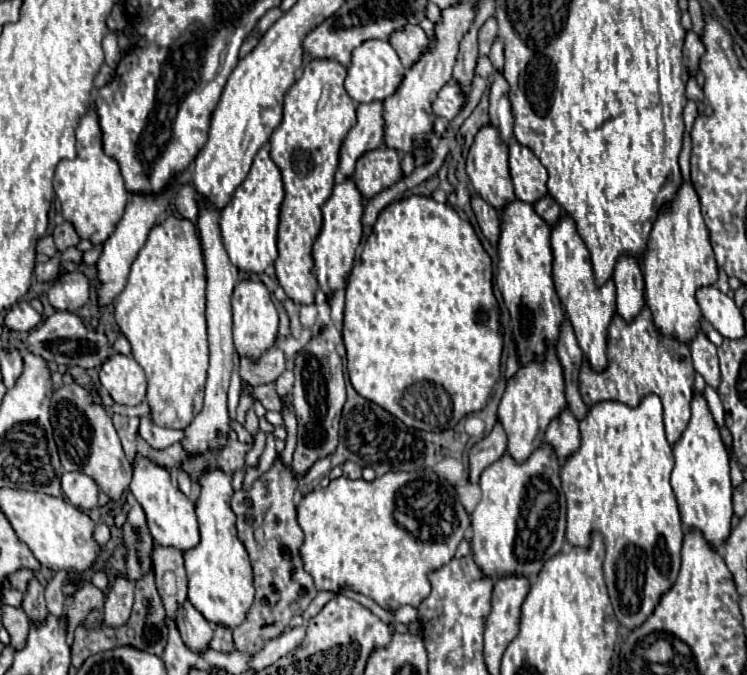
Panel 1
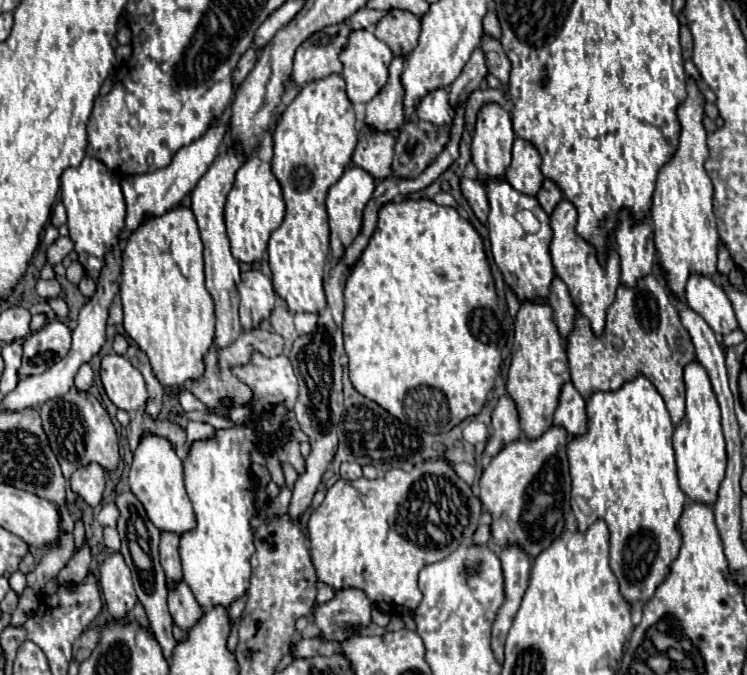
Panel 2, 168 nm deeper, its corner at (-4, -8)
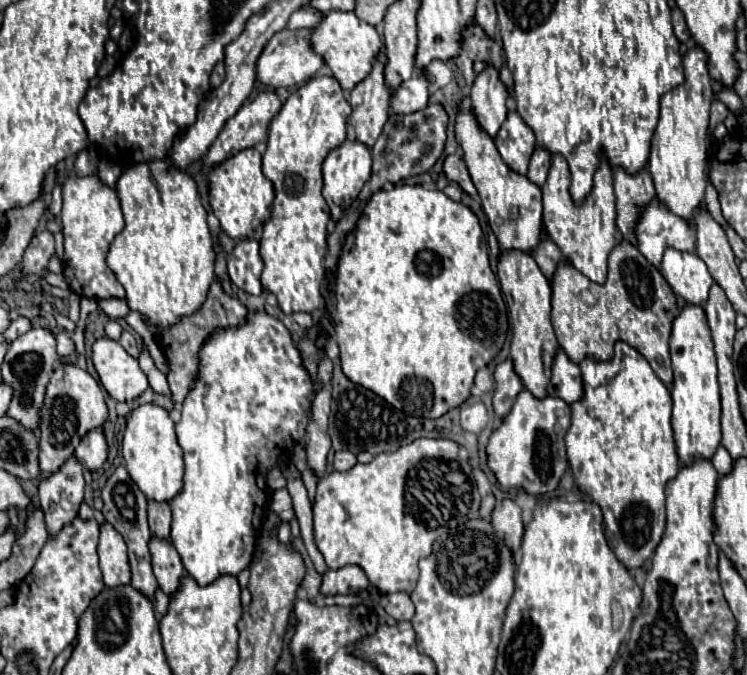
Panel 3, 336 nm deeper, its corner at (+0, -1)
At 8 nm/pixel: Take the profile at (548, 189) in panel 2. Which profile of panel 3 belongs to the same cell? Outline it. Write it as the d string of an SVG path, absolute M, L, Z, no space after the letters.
M536 147L534 153L532 153L532 159L530 159L526 177L540 187L548 177L548 169L550 169L550 151L546 151L542 147Z

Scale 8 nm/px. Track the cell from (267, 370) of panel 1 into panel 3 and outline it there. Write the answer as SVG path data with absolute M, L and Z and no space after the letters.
M212 281L210 289L208 289L208 297L206 297L206 301L202 303L202 307L200 307L196 313L192 313L192 315L188 315L188 317L182 317L176 325L162 329L162 327L150 323L148 319L144 319L146 325L148 325L148 329L150 329L150 333L154 335L156 343L162 345L162 351L164 351L164 355L166 355L166 359L168 359L170 371L168 371L166 377L168 377L168 385L170 385L172 399L174 399L176 403L182 403L184 397L186 397L186 393L188 393L188 389L192 387L192 381L194 381L194 375L196 375L196 365L198 365L196 353L200 351L200 345L206 341L206 337L212 333L212 329L214 329L214 327L240 325L240 323L244 321L246 313L248 313L246 307L244 307L236 297L232 297L232 295L226 293L224 287L220 285L220 281Z

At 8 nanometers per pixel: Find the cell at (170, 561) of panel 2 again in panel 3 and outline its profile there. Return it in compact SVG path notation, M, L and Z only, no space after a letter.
M148 501L148 525L150 531L158 537L170 537L170 521L172 521L172 513L170 513L170 505L168 503L158 503L158 501Z

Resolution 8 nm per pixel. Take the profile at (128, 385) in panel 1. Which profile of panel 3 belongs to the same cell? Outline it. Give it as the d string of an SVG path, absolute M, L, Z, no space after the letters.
M110 337L96 339L92 345L92 361L100 383L116 401L134 401L148 389L148 379L138 359L128 355L118 341Z

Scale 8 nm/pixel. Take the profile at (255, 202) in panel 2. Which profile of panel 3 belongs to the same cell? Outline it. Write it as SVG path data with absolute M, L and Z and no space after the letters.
M250 147L242 149L230 159L212 167L206 175L208 179L208 201L212 213L218 217L220 227L232 239L252 237L256 227L266 223L270 217L270 205L274 199L274 187L262 173L262 155Z

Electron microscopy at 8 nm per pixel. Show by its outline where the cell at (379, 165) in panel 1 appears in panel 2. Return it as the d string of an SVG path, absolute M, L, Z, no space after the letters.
M372 128L360 130L360 142L354 150L354 164L376 180L384 180L392 176L392 158L394 158L394 136L392 134L380 134Z

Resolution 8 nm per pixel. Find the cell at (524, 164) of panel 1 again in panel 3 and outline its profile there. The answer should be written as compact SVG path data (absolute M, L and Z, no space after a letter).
M518 111L508 113L508 117L502 123L500 131L496 133L494 141L496 141L496 147L498 147L504 163L512 171L516 171L520 175L526 175L530 155L536 149L536 139L534 139L532 129L518 115Z

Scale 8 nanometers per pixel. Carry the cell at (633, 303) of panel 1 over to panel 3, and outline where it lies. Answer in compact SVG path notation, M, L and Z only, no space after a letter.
M622 167L614 169L614 191L616 191L616 225L624 239L636 243L632 237L632 225L636 225L636 213L640 213L640 205L650 201L656 191L650 177L650 171L644 167L638 173L630 175Z

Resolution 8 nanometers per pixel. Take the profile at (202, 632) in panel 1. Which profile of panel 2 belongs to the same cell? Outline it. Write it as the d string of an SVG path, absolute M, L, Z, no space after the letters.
M180 582L178 588L170 590L168 606L170 606L170 616L174 624L178 624L182 630L190 630L204 616L204 610L200 608L194 594L184 582Z

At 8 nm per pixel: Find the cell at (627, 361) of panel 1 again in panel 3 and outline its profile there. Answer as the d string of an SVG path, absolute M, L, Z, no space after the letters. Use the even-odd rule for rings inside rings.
M618 241L608 257L608 275L606 281L594 283L584 277L576 267L562 259L552 277L552 325L560 347L580 363L584 357L594 357L606 361L612 357L614 343L626 341L630 347L640 351L654 373L670 387L672 385L672 367L670 367L670 331L676 313L676 295L672 287L664 281L662 273L648 263L648 259L630 243ZM582 291L594 295L594 305L588 305L582 299Z

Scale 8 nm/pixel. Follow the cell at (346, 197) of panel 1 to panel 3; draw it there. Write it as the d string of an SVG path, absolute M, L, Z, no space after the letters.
M344 141L340 147L332 149L328 153L328 157L324 159L324 165L322 165L322 173L324 173L324 199L330 207L330 213L332 213L332 219L338 221L344 211L352 205L352 201L358 197L362 185L370 179L370 173L372 173L372 157L370 157L370 149L360 143L360 141Z

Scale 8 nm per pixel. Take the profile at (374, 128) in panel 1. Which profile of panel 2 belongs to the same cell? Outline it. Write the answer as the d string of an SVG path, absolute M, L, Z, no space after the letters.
M394 58L388 78L388 88L366 104L364 124L376 132L396 132L404 124L404 110L400 108L400 72L404 58Z

